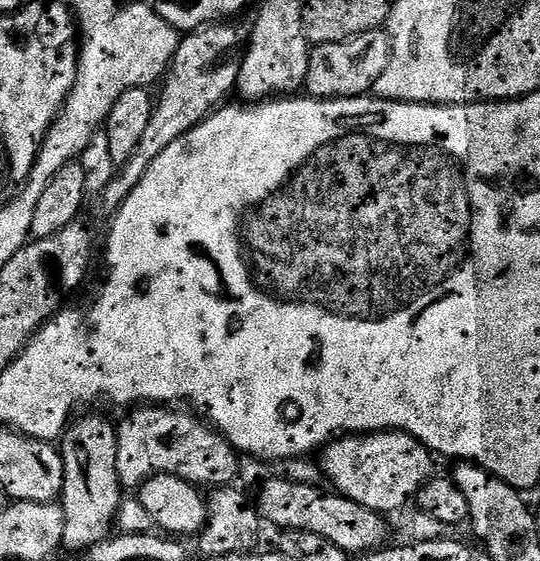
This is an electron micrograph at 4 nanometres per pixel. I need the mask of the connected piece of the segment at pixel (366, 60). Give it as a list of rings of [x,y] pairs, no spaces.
[[[385,30],[366,32],[363,36],[355,36],[351,40],[344,40],[338,44],[316,45],[309,54],[304,91],[310,97],[318,100],[346,100],[352,96],[364,96],[372,93],[379,74],[383,74],[389,54],[389,33]]]

